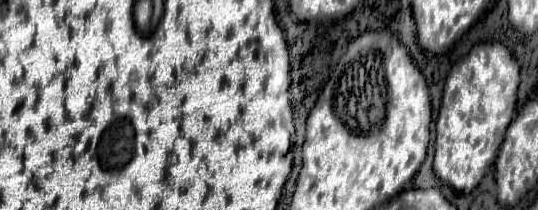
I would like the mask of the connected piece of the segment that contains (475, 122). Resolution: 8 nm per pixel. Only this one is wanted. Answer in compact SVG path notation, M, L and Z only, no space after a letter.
M480 43L452 67L446 79L442 107L436 123L434 173L442 183L454 187L458 193L470 193L480 185L482 177L486 175L486 169L494 163L496 153L504 141L504 133L516 113L518 85L520 85L520 65L516 57L500 43Z

